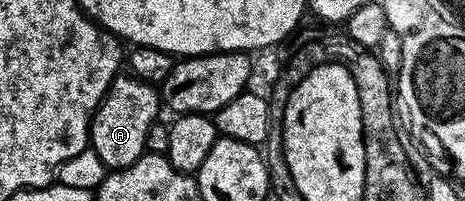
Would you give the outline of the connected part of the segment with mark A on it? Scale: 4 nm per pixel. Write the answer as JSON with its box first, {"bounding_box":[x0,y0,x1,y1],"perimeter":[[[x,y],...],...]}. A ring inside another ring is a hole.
{"bounding_box":[89,73,161,169],"perimeter":[[[120,73],[115,76],[111,83],[111,88],[107,91],[107,96],[99,103],[99,108],[95,111],[95,116],[91,118],[91,142],[89,147],[96,151],[105,167],[108,169],[118,169],[133,165],[147,151],[147,138],[149,129],[160,118],[161,95],[152,84],[143,79],[136,79],[127,73]]]}

